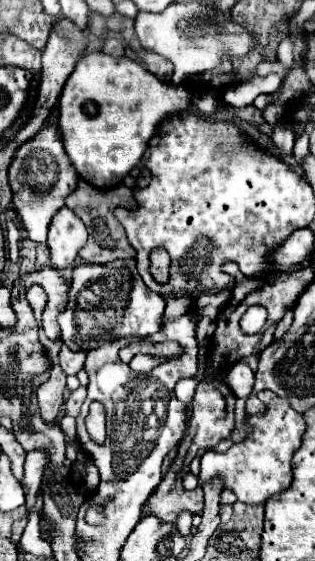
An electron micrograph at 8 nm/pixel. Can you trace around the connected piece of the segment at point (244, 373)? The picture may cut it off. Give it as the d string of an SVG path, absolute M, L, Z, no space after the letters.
M241 362L241 364L235 364L233 368L229 368L229 372L225 374L225 382L229 384L229 388L233 390L233 394L241 400L247 400L253 392L253 382L255 382L255 376L251 372L251 368Z

